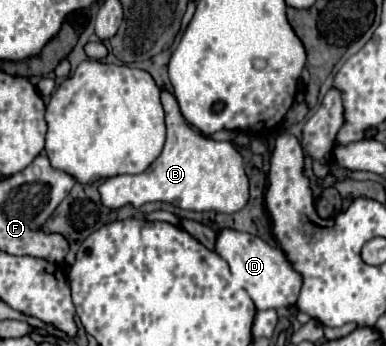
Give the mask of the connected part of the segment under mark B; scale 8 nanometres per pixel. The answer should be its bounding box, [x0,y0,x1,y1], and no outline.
[98,90,250,214]

